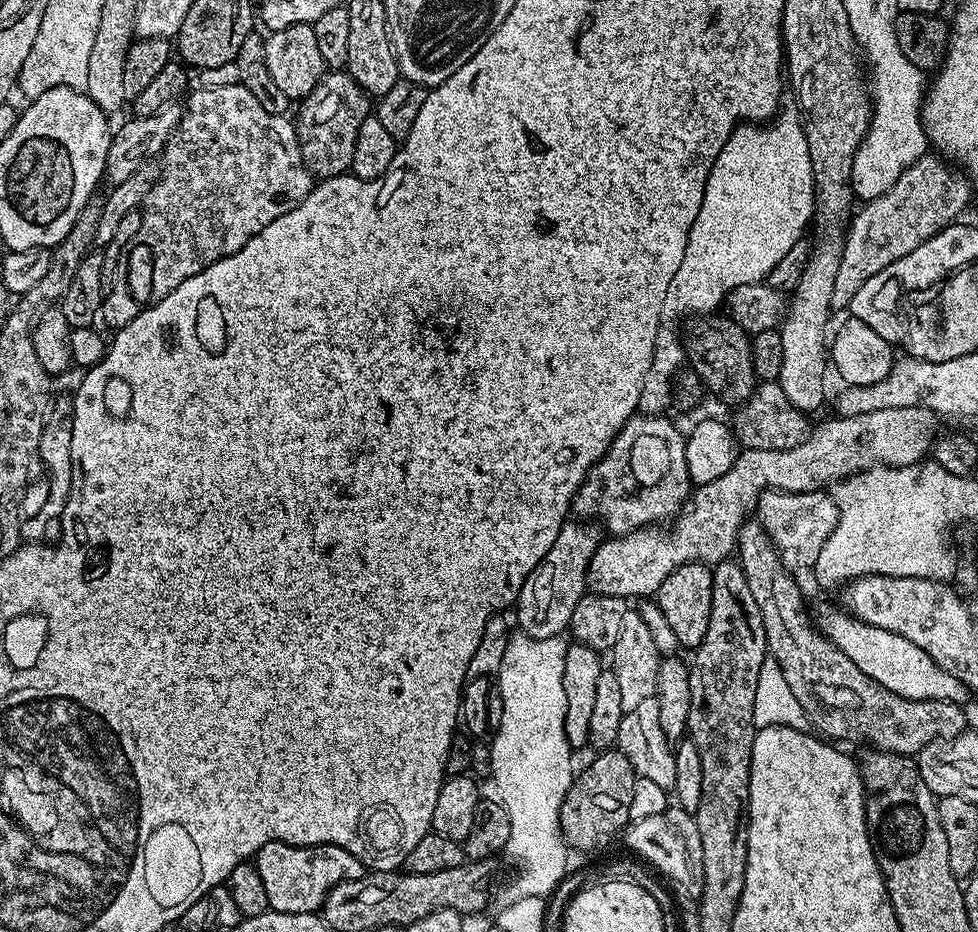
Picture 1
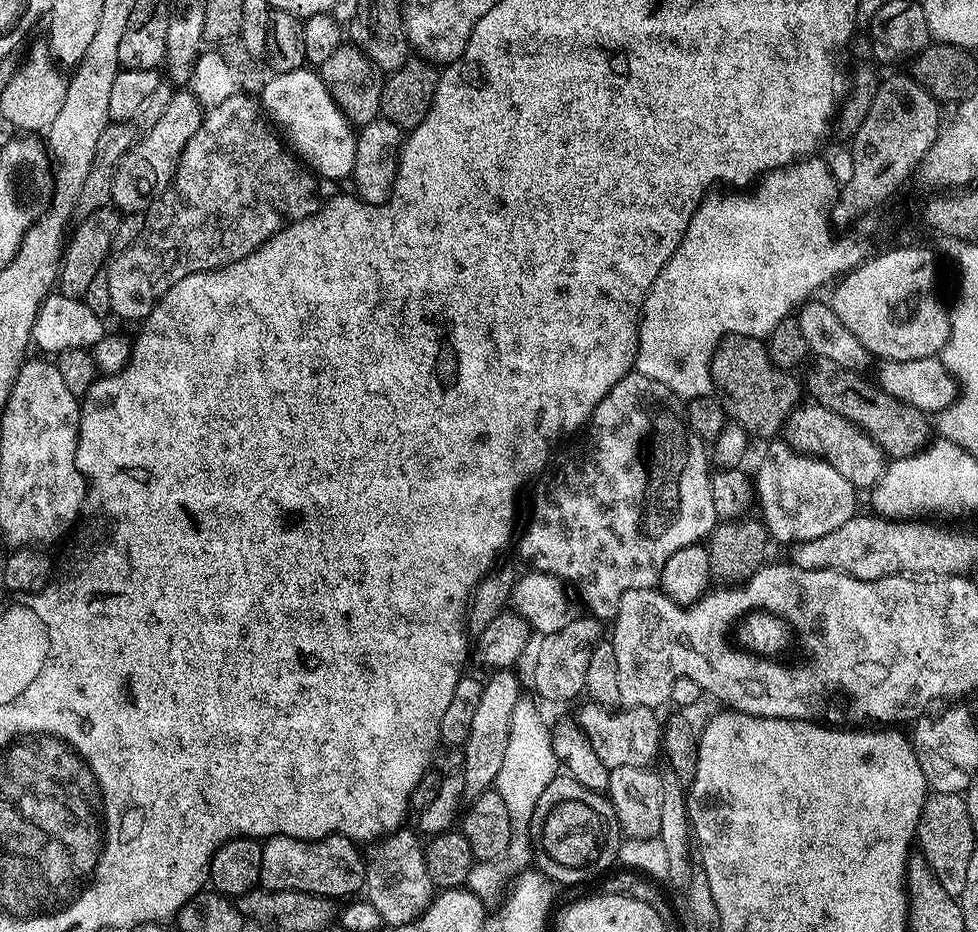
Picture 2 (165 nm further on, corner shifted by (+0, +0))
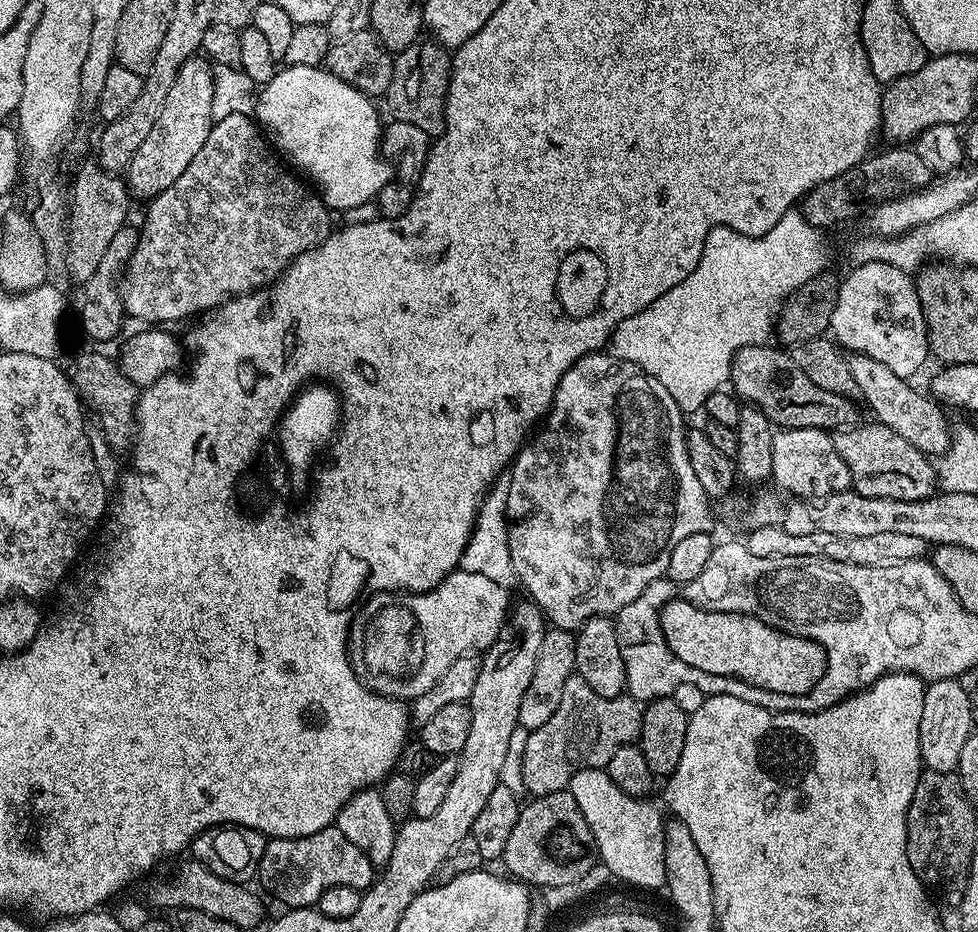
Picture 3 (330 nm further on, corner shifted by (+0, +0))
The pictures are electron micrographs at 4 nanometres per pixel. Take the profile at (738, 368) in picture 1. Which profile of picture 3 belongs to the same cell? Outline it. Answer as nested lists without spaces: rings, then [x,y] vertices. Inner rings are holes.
[[[765,342],[740,348],[732,360],[730,384],[744,404],[753,404],[762,414],[766,414],[768,421],[777,429],[843,430],[855,428],[861,423],[860,412],[849,397],[822,390],[822,386],[810,382],[810,378],[806,378],[806,374],[794,366],[791,355],[783,347],[771,348],[770,345]]]

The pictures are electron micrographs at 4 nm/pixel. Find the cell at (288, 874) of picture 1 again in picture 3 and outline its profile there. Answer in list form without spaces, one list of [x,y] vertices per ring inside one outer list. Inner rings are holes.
[[[334,826],[302,838],[269,839],[264,845],[258,869],[261,886],[289,909],[315,906],[330,886],[354,886],[367,890],[373,879],[374,866],[370,858],[366,858],[364,851],[354,846],[354,842]]]

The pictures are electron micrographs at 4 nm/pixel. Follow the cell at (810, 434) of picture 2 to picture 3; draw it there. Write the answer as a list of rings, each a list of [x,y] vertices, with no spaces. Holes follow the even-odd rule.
[[[864,422],[832,436],[838,454],[842,454],[842,462],[846,462],[852,475],[852,488],[870,498],[894,498],[906,502],[926,500],[933,495],[938,488],[933,461],[886,425],[871,423]]]

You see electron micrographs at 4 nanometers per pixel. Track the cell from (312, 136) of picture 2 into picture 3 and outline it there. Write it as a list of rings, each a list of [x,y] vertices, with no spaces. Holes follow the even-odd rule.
[[[284,66],[270,82],[261,87],[254,116],[263,129],[268,128],[272,132],[276,140],[275,144],[273,138],[275,151],[293,169],[301,168],[305,172],[303,175],[311,181],[320,199],[329,209],[343,214],[351,207],[375,201],[382,186],[386,186],[386,182],[392,179],[391,167],[382,158],[380,151],[382,119],[380,120],[379,110],[372,104],[375,104],[373,97],[342,82],[342,78],[330,74],[323,66]]]

